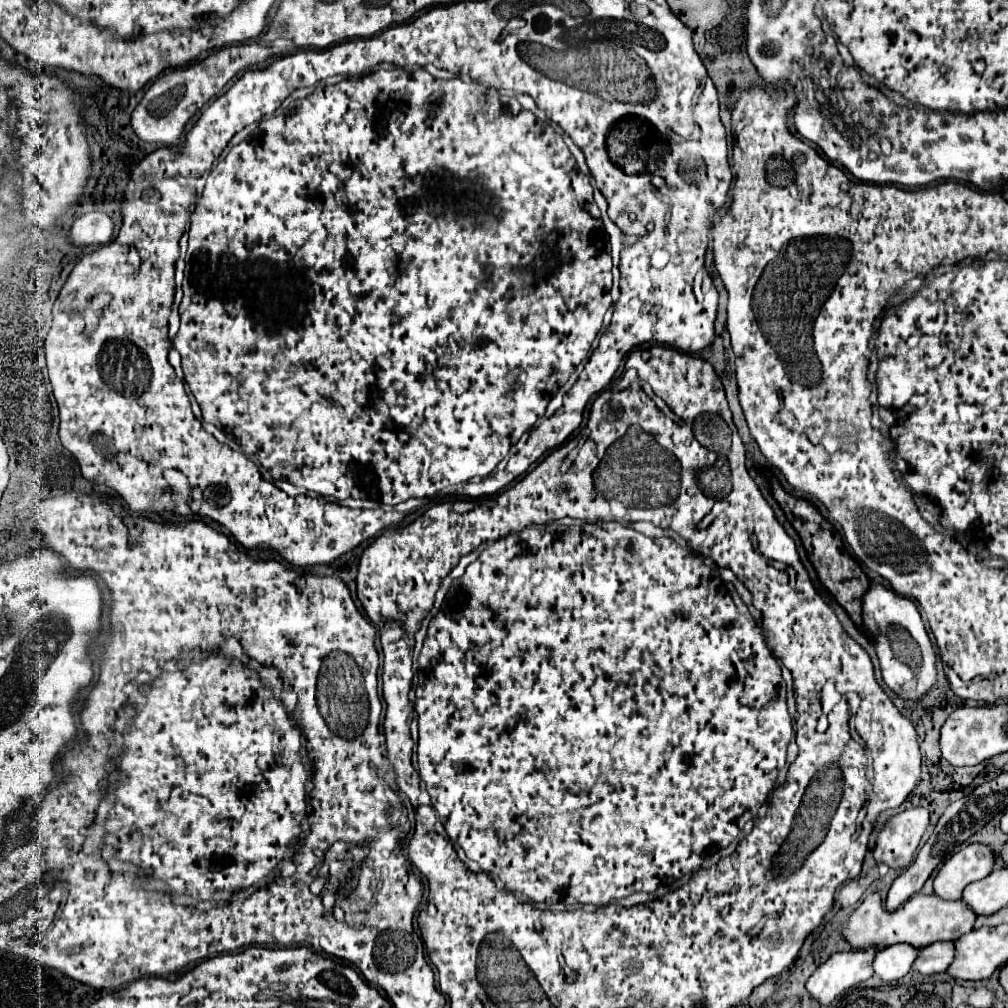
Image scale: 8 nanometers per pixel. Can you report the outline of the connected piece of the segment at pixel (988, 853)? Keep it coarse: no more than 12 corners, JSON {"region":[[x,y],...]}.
{"region":[[975,842],[953,854],[933,880],[943,900],[961,900],[967,884],[995,868]]}

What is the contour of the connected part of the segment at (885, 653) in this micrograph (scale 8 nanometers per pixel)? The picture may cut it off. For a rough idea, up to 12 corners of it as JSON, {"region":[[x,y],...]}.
{"region":[[873,582],[863,628],[883,680],[919,700],[937,656],[913,600]]}

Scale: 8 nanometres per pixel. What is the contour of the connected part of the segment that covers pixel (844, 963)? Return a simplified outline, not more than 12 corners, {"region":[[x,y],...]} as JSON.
{"region":[[875,948],[837,952],[809,978],[809,994],[831,1004],[873,976]]}

